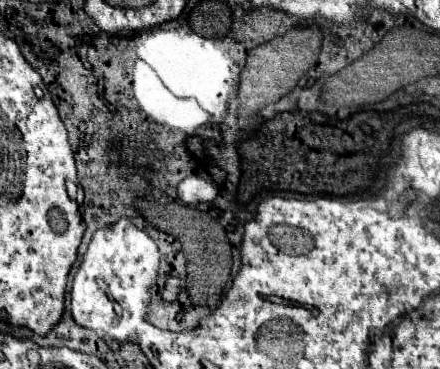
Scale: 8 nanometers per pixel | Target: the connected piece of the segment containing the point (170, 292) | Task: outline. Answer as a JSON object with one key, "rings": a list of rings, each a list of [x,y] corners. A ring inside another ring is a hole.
{"rings":[[[167,277],[167,285],[163,291],[163,299],[165,301],[175,301],[179,293],[179,279],[177,277]]]}

